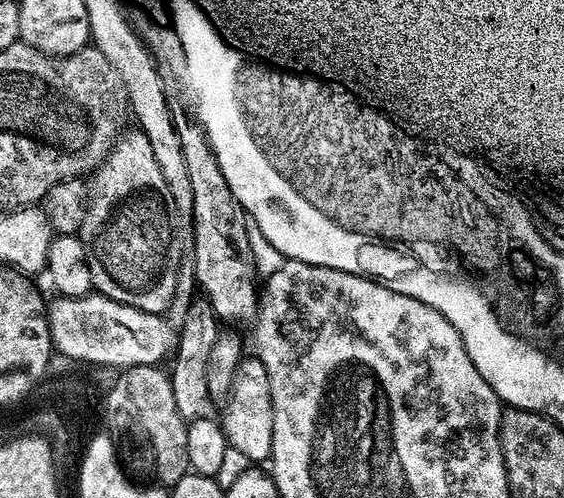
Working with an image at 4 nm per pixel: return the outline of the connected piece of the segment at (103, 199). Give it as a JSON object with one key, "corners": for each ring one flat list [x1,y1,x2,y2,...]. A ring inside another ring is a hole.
{"corners":[[142,131,124,132,123,136,115,145,115,149,109,156,107,162,94,174,95,183,90,186,90,205,87,208,84,225,81,233,97,233,107,219,111,207,115,201,119,201,123,195,127,195,131,189,137,187,159,187,157,191,171,191,169,183,165,183,165,175,161,167,157,167,157,155,153,151,153,143],[119,185,119,189,115,189]]}

